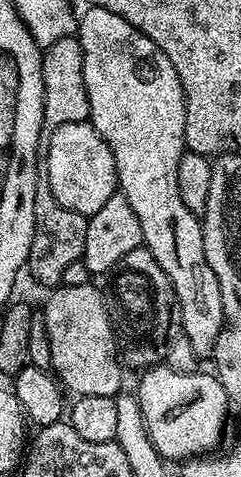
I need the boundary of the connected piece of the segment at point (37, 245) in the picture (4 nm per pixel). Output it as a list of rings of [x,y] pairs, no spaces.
[[[40,162],[36,166],[39,176],[36,182],[36,202],[32,202],[34,229],[32,230],[32,246],[26,259],[26,268],[30,276],[46,290],[53,290],[62,284],[64,269],[72,266],[72,262],[82,259],[84,254],[84,238],[88,234],[88,219],[75,210],[65,209],[56,200],[49,185],[48,166]]]

